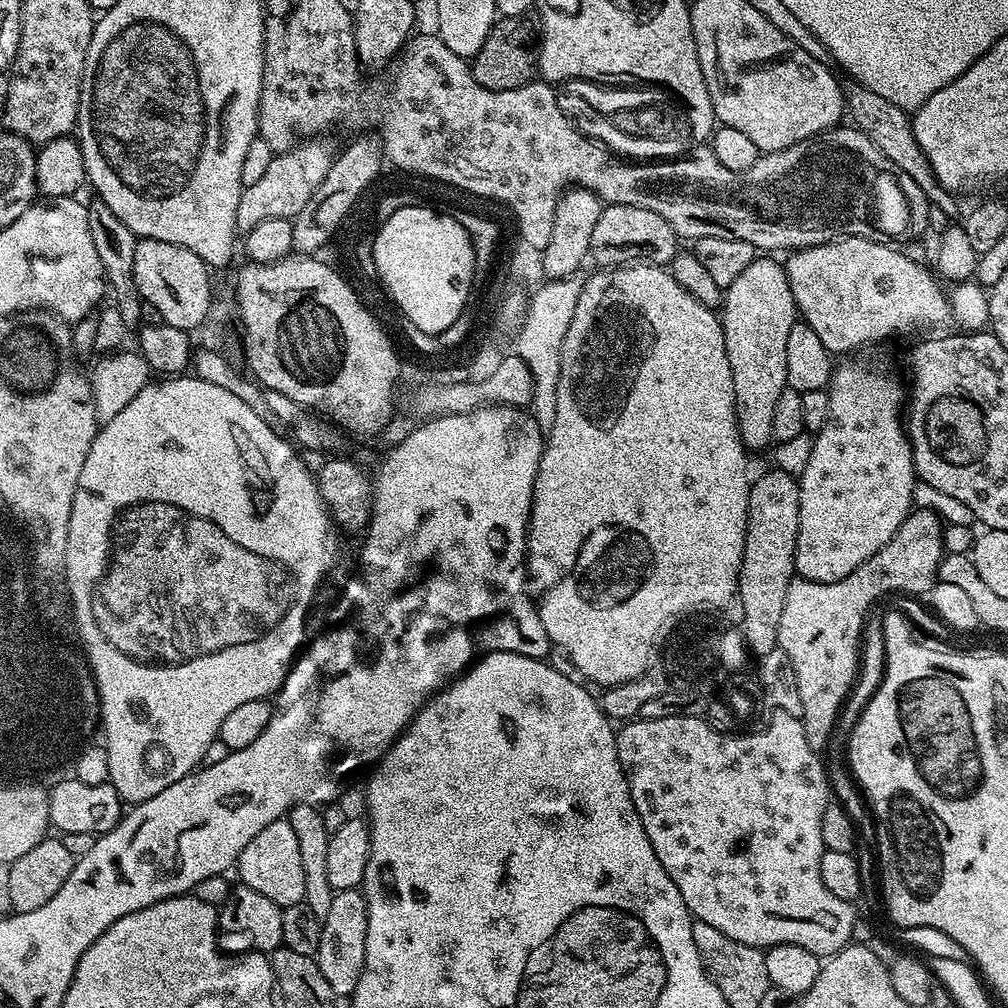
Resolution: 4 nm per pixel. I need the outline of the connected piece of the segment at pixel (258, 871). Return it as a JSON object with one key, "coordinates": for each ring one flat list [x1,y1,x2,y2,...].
{"coordinates":[[281,818,270,822,266,830,261,830,257,836,250,838,246,850,242,850,242,854,236,859,234,872,240,875,239,883,250,886,250,890,258,890,258,894,270,898,270,902,279,904,281,908,304,899,306,878,302,874,298,838,295,837,287,819]]}

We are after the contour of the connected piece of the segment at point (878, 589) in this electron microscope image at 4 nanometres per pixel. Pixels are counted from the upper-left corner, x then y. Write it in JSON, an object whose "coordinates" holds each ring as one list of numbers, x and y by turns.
{"coordinates":[[913,507,902,526,898,526,894,538,846,578,825,584,799,578,790,582,786,606,782,606,782,619,778,622,778,647,790,658,790,666,794,666,798,694,802,697,806,742,810,742,815,752,823,753,829,747,828,739,836,728,840,703,847,698,856,680,860,635,864,632,868,607,887,592,926,594,931,590,937,583,940,559,946,554,944,530,938,513]]}

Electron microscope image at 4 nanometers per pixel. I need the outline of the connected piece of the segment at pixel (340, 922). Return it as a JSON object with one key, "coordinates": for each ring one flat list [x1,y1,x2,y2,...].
{"coordinates":[[351,888,333,895,330,910,321,919,320,941,315,958,318,970,322,970,333,996,337,998,351,997,352,991,358,986,358,978,362,978,364,973,367,917,368,907,363,891]]}

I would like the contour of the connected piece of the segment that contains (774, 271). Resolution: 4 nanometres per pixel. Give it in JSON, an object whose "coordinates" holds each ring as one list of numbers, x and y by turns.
{"coordinates":[[758,258,750,262,722,296,726,358,730,358,730,374,734,374,736,421,744,447,752,454,773,443,774,409,782,390,788,387,786,338,798,323,788,275,784,264,776,260,779,259]]}

